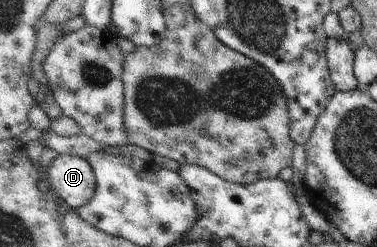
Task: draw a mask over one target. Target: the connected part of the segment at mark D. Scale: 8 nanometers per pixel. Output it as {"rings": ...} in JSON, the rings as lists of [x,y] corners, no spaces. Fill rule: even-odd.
{"rings":[[[61,154],[47,169],[51,186],[71,208],[82,209],[97,196],[98,177],[89,158]]]}

